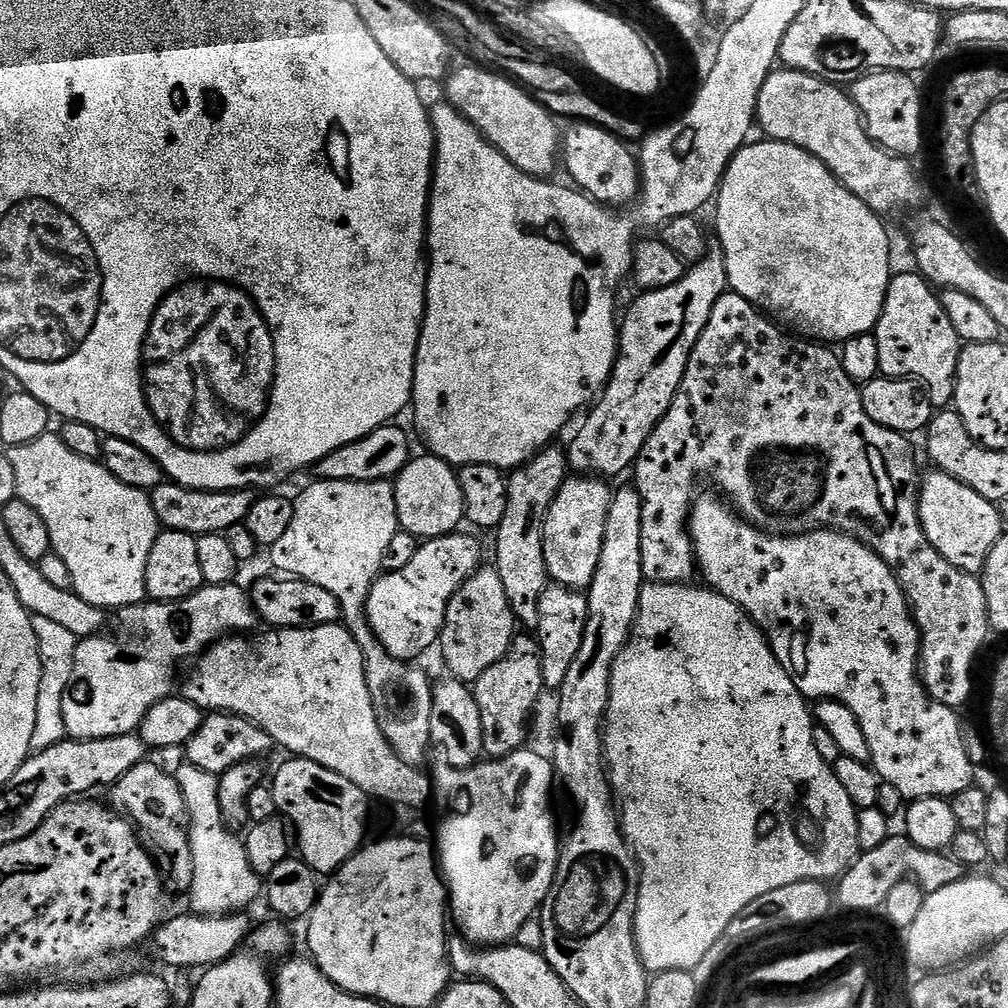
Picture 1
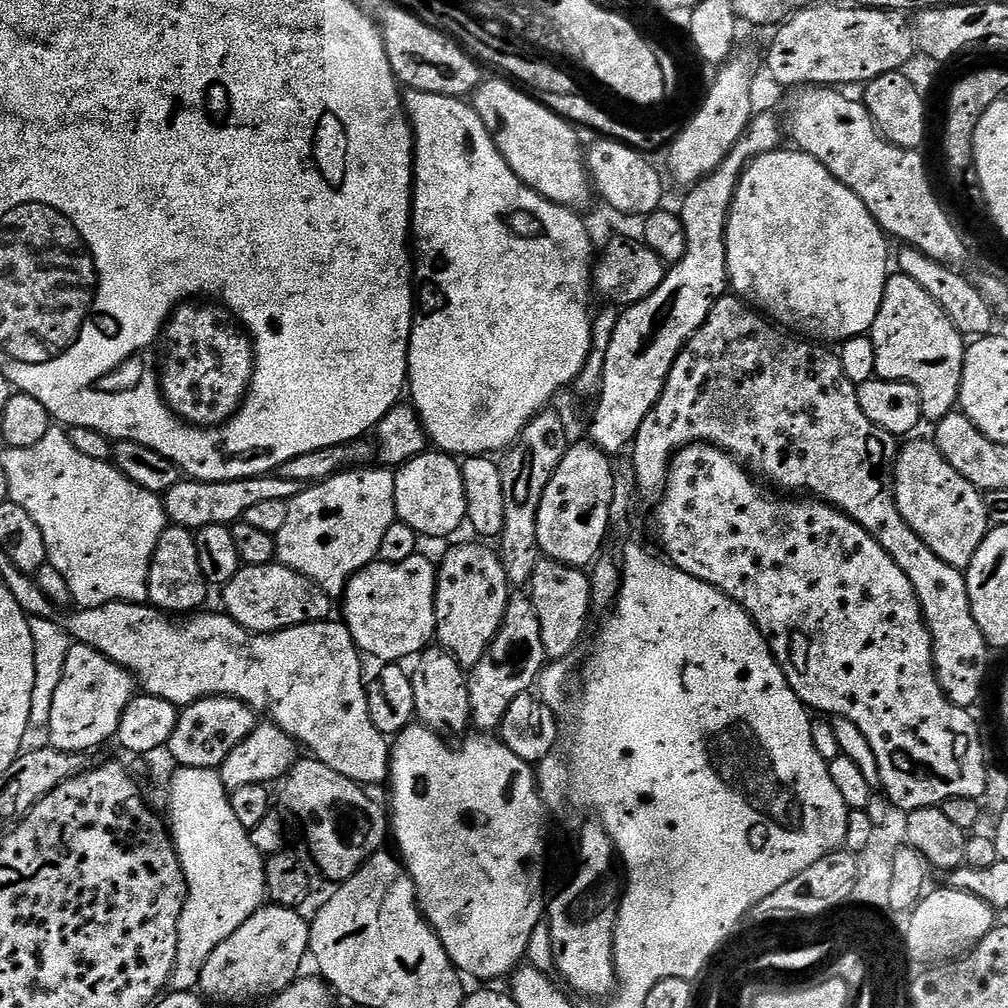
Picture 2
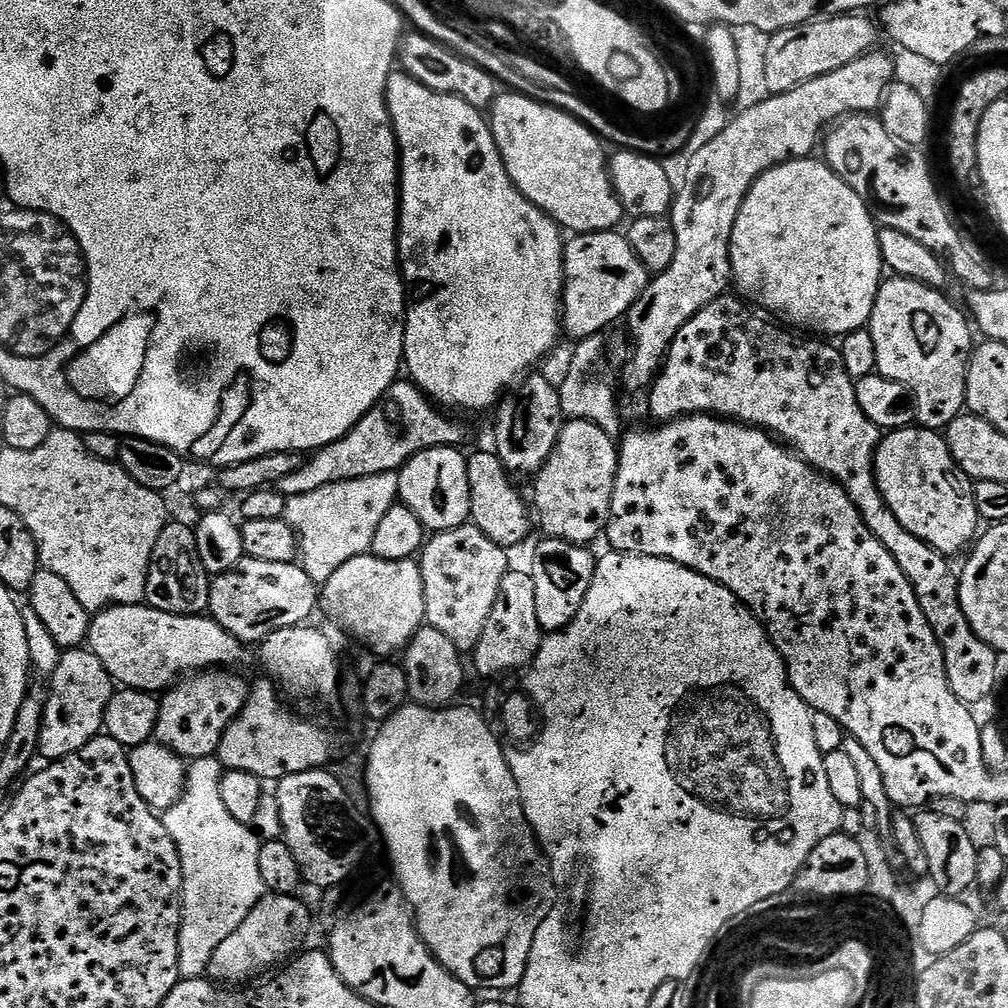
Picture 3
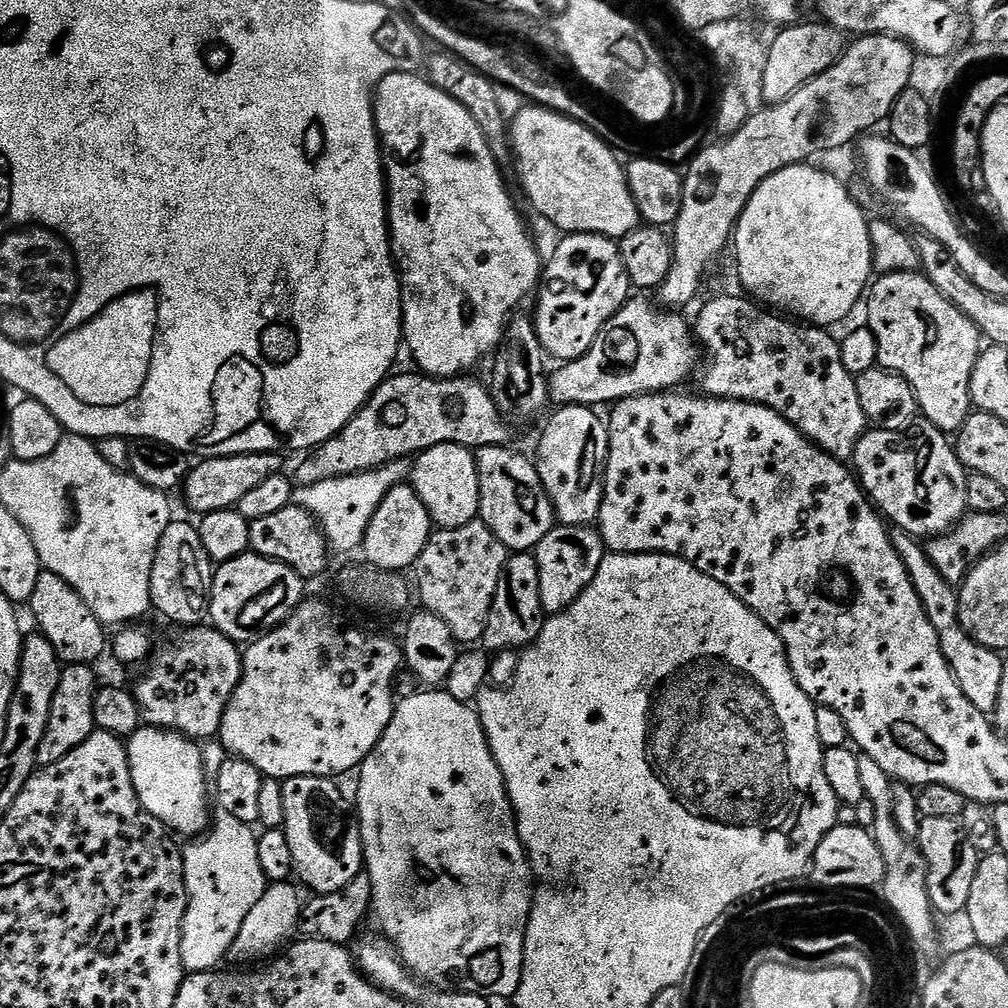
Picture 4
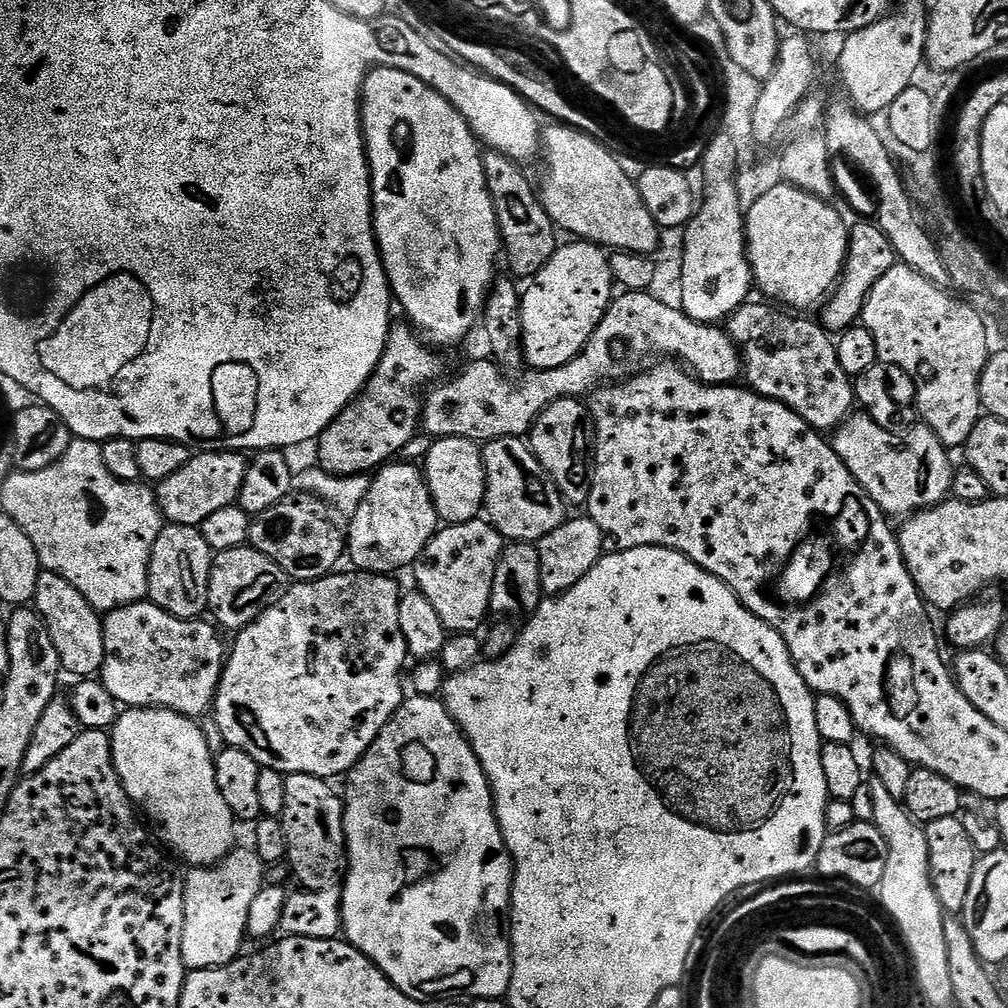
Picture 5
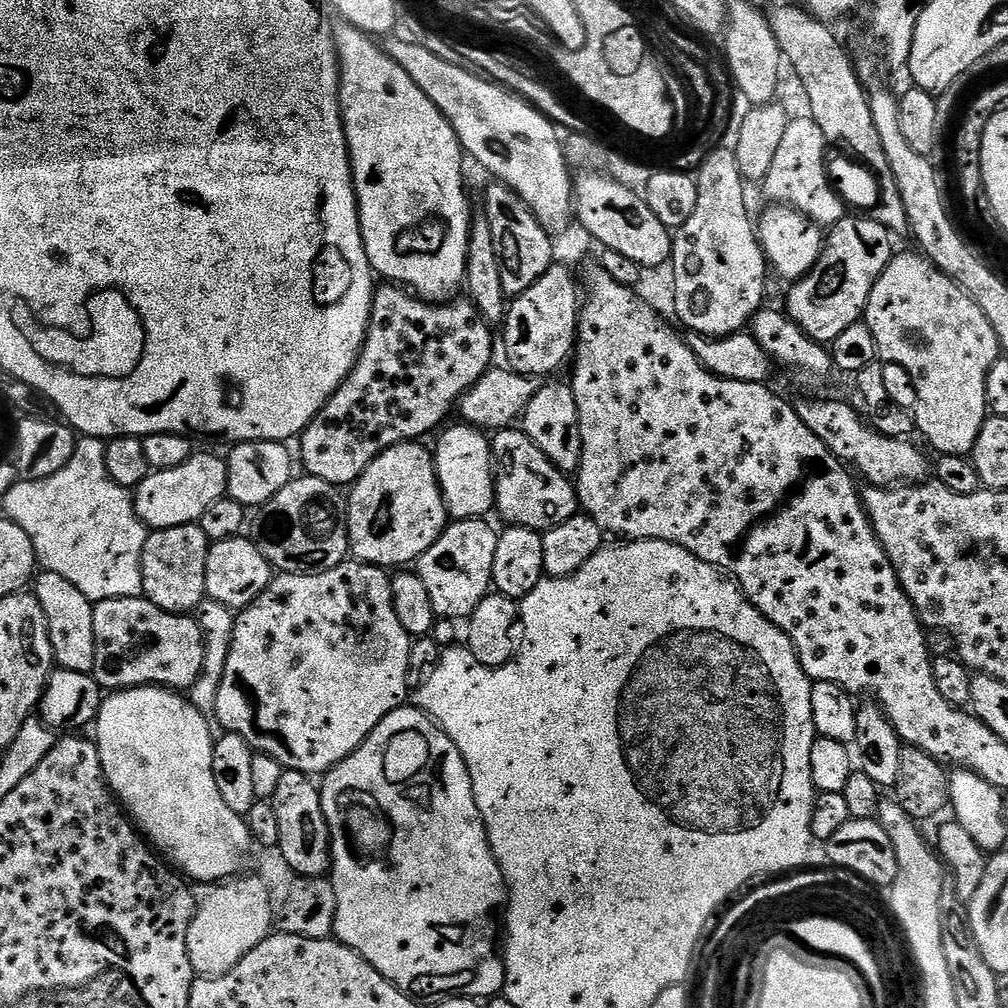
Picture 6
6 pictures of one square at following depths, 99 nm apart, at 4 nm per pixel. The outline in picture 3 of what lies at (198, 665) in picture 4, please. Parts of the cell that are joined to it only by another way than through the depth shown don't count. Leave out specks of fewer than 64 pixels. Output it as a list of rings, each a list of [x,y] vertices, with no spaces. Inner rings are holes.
[[[201,670],[181,679],[167,689],[159,697],[160,710],[155,735],[158,743],[188,762],[207,756],[216,756],[226,730],[238,718],[242,706],[246,706],[248,697],[249,681],[244,681],[242,677],[235,676],[234,673],[235,671],[232,670]]]

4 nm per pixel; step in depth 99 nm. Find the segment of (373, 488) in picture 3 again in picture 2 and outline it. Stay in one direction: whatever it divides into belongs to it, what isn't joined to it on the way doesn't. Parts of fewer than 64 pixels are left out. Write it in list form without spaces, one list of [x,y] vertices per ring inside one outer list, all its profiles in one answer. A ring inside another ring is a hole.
[[[360,466],[355,470],[345,470],[340,472],[336,476],[331,476],[329,480],[322,480],[313,483],[311,486],[305,487],[301,490],[294,499],[288,501],[290,506],[290,515],[286,518],[285,525],[282,526],[282,530],[276,533],[274,539],[276,542],[276,555],[275,559],[279,563],[284,564],[290,570],[300,572],[306,578],[313,580],[323,592],[333,598],[340,598],[344,595],[344,589],[351,581],[353,575],[356,572],[360,572],[363,568],[367,567],[373,561],[379,557],[380,547],[382,546],[382,540],[386,538],[386,530],[390,530],[392,524],[397,523],[398,517],[396,515],[396,472],[389,470],[384,466],[375,466],[376,468],[368,468],[369,466]]]

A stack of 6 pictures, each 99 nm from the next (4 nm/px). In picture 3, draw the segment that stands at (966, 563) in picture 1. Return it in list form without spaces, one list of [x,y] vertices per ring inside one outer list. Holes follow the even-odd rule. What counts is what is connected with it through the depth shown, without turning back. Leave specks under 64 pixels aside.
[[[919,426],[889,431],[876,447],[874,467],[886,506],[907,532],[949,558],[977,539],[982,521],[974,506],[973,481],[957,468],[939,431]]]

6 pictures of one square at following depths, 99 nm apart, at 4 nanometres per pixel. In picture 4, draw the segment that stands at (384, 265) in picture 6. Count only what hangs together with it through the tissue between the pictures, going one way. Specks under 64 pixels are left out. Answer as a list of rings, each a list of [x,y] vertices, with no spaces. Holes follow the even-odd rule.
[[[392,72],[380,83],[374,93],[374,111],[376,114],[376,133],[380,135],[380,151],[384,158],[384,171],[388,185],[388,231],[392,242],[392,254],[400,274],[400,297],[404,299],[404,339],[406,352],[416,359],[415,367],[425,376],[433,378],[451,378],[471,373],[472,367],[484,355],[495,353],[504,339],[504,328],[509,316],[528,295],[537,291],[542,280],[542,256],[504,185],[501,165],[490,154],[490,146],[472,115],[465,110],[450,94],[437,88],[431,80],[415,72]]]

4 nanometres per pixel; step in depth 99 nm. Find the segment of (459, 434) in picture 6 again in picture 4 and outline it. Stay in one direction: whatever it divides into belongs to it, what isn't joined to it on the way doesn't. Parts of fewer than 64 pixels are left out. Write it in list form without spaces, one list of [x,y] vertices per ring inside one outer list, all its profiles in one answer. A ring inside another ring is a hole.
[[[443,444],[419,453],[412,466],[410,483],[415,492],[422,498],[433,525],[437,529],[466,526],[480,515],[480,475],[476,465],[475,451],[471,448],[463,448],[457,444]]]

